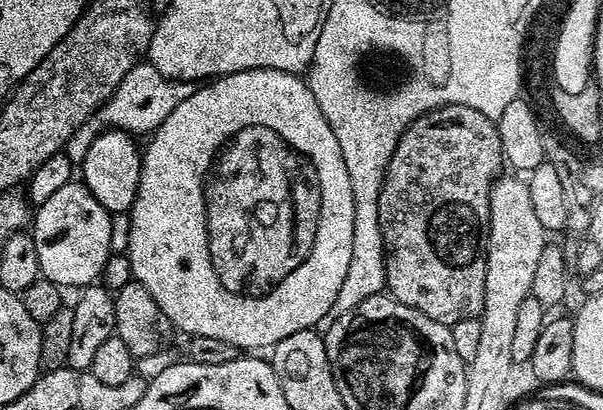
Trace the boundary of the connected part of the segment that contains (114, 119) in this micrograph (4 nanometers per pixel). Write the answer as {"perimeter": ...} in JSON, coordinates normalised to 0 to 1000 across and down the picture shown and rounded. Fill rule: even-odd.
{"perimeter":[[[231,151],[206,183],[204,198],[166,268],[119,329],[104,368],[109,380],[116,380],[121,371],[143,378],[144,366],[151,361],[151,349],[158,346],[158,337],[174,315],[211,322],[221,332],[250,327],[269,302],[270,290],[297,259],[297,251],[322,227],[325,212],[322,198],[277,193],[274,183],[257,171],[254,156]]]}

